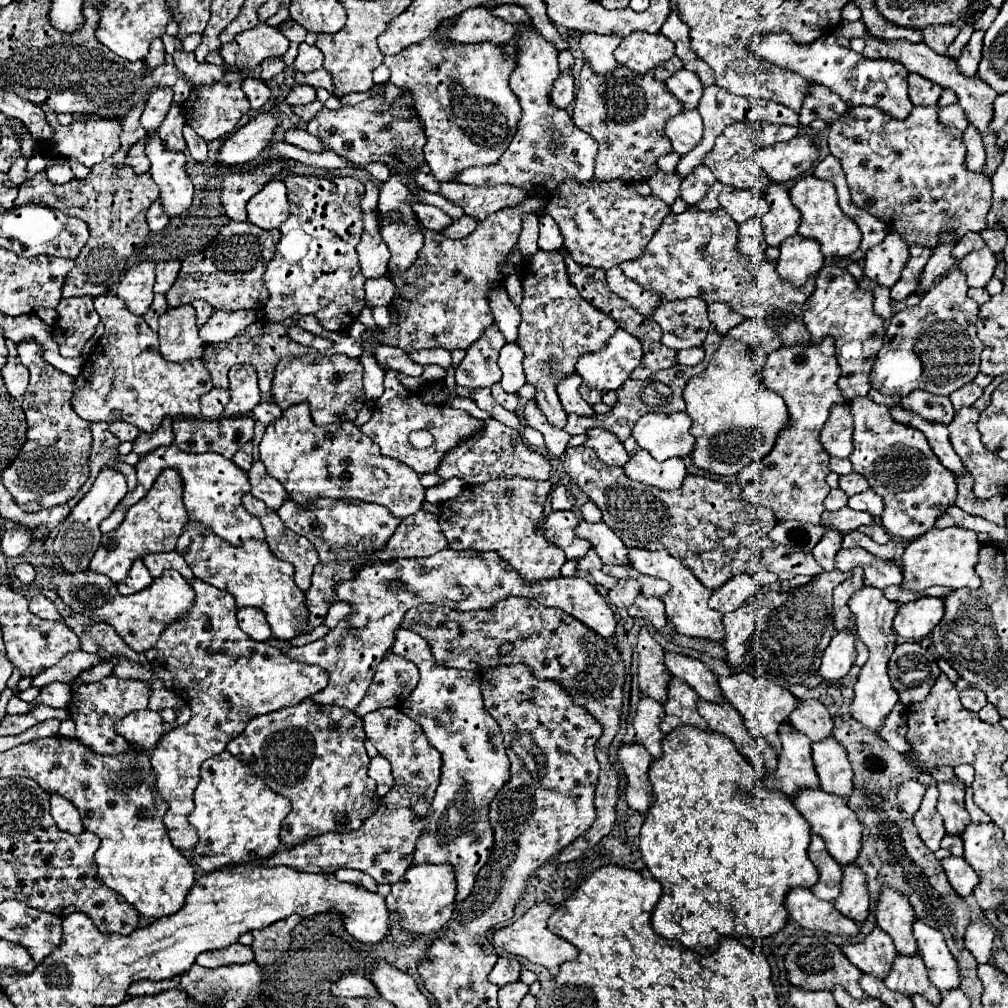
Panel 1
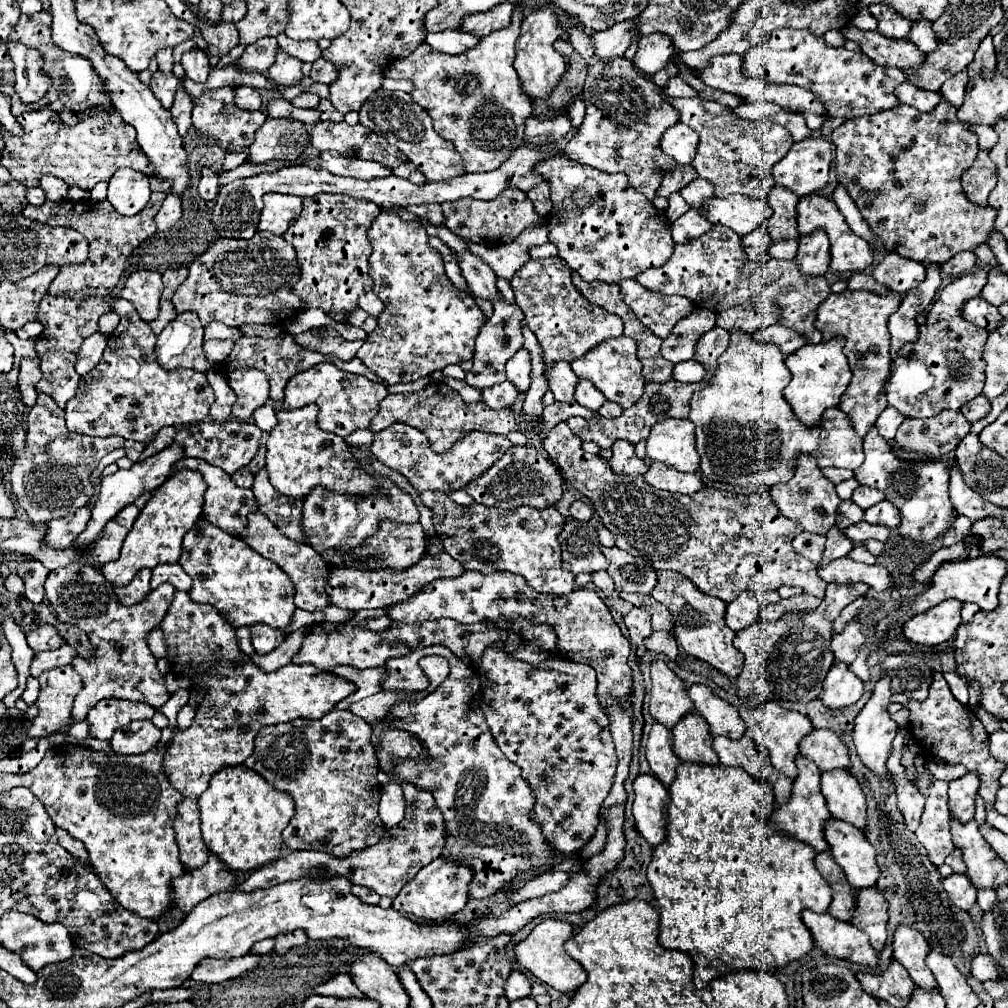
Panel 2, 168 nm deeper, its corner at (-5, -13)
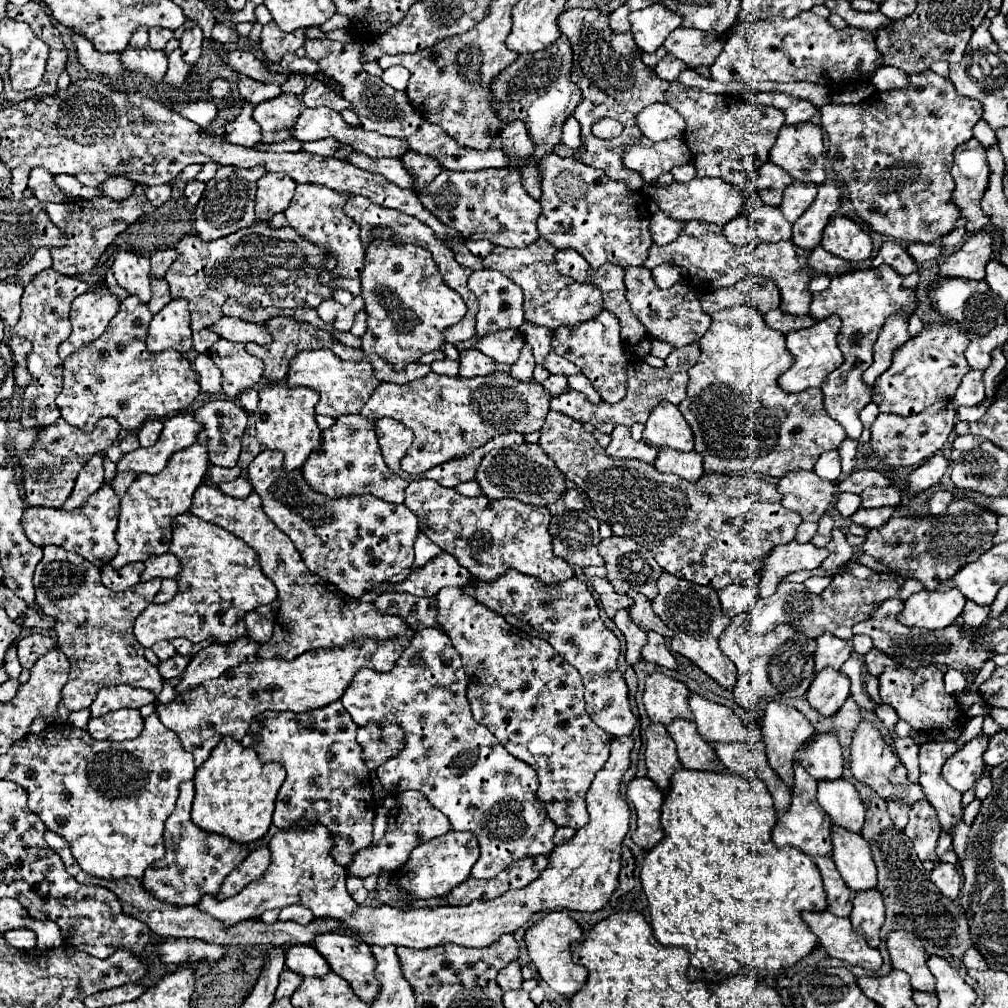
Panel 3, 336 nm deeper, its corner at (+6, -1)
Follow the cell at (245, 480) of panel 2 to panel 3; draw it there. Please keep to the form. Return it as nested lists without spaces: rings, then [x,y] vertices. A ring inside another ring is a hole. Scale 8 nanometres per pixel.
[[[211,466],[209,468],[209,478],[213,482],[229,482],[229,480],[235,480],[241,476],[241,470],[239,466],[233,466],[233,468],[221,468],[221,466]]]

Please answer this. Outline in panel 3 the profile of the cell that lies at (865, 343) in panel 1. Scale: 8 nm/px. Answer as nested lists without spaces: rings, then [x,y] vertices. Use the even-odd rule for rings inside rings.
[[[889,266],[867,268],[867,270],[855,270],[843,276],[833,276],[827,290],[813,294],[809,316],[813,316],[815,320],[825,320],[827,316],[837,314],[843,322],[837,334],[837,342],[839,342],[839,348],[843,348],[845,352],[843,354],[845,362],[837,370],[833,370],[833,374],[829,374],[829,378],[825,380],[825,386],[821,386],[821,392],[823,392],[823,404],[827,414],[833,420],[837,420],[845,428],[847,438],[853,438],[853,440],[859,440],[863,432],[859,412],[873,398],[873,388],[863,382],[863,372],[873,362],[871,350],[873,350],[873,342],[877,340],[879,328],[883,326],[889,314],[903,312],[909,316],[915,312],[915,306],[917,306],[915,292],[905,290],[901,286],[901,280],[903,278]]]

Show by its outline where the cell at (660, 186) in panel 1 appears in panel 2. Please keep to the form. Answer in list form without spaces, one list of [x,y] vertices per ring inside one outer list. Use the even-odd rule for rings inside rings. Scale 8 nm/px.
[[[692,164],[676,166],[674,170],[660,170],[660,172],[662,172],[662,182],[660,182],[660,188],[656,190],[656,196],[664,196],[664,198],[668,198],[672,192],[682,190],[688,182],[698,178]]]

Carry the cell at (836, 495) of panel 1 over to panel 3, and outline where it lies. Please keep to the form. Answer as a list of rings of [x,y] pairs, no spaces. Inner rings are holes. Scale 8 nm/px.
[[[839,492],[837,494],[837,502],[835,502],[835,508],[839,510],[841,516],[849,516],[853,514],[857,508],[861,506],[861,498],[857,494],[849,494],[849,492]]]

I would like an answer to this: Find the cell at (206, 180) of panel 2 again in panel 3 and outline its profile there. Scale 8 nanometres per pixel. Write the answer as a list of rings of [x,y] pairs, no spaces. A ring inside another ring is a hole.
[[[189,180],[187,186],[185,186],[185,196],[187,196],[187,200],[189,200],[191,204],[197,204],[199,198],[201,198],[201,194],[203,194],[203,190],[205,190],[205,184],[203,184],[203,182],[199,182],[199,180]]]

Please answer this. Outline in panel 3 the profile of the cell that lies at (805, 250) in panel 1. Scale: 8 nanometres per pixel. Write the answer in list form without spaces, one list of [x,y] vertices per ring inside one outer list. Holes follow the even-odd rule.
[[[827,180],[819,186],[819,194],[817,194],[815,202],[793,224],[793,238],[791,240],[795,246],[811,252],[813,248],[817,248],[821,244],[823,228],[835,216],[835,212],[839,208],[839,198],[841,198],[841,192],[835,186],[835,182]]]

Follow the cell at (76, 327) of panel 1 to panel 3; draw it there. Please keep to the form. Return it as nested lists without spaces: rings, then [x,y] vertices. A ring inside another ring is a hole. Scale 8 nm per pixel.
[[[47,268],[41,274],[37,274],[37,278],[33,278],[33,282],[25,288],[21,298],[21,320],[17,322],[17,326],[11,328],[11,334],[25,338],[33,344],[33,350],[27,356],[27,368],[33,376],[33,382],[25,388],[23,414],[21,414],[21,424],[25,424],[27,428],[49,426],[61,416],[55,406],[55,398],[61,392],[63,384],[63,360],[59,358],[57,350],[71,334],[71,320],[69,320],[71,302],[79,294],[97,292],[99,288],[101,284],[83,282],[79,278],[65,276],[53,268]]]

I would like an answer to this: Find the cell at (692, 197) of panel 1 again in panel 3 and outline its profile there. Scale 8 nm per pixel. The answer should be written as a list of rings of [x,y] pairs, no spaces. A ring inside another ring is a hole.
[[[685,164],[685,166],[675,166],[675,168],[671,170],[671,174],[675,176],[675,182],[689,182],[689,180],[693,180],[693,178],[697,176],[697,172],[695,172],[693,164]]]

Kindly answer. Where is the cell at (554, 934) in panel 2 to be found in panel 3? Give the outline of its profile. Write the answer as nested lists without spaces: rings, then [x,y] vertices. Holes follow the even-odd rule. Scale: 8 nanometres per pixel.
[[[547,912],[547,916],[543,916],[541,920],[537,920],[527,932],[525,932],[525,944],[527,944],[527,952],[531,962],[535,964],[539,976],[559,994],[563,996],[573,996],[585,982],[587,978],[587,970],[585,966],[579,966],[571,960],[571,952],[569,946],[577,940],[583,938],[583,930],[579,928],[579,924],[569,918],[567,912]]]

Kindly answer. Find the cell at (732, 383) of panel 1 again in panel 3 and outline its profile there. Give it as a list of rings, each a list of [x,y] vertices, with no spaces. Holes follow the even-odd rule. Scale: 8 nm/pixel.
[[[731,306],[731,308],[725,308],[725,310],[715,312],[711,318],[713,318],[713,322],[711,322],[709,330],[707,330],[705,336],[699,340],[701,356],[699,356],[697,364],[689,370],[687,398],[679,404],[681,414],[685,416],[685,420],[689,422],[691,430],[693,430],[693,436],[695,436],[695,452],[699,452],[699,454],[703,456],[705,474],[709,474],[709,472],[717,472],[717,474],[737,474],[737,472],[753,470],[753,472],[763,474],[763,476],[779,478],[781,474],[785,474],[785,472],[789,472],[789,470],[797,470],[797,468],[811,470],[811,468],[815,466],[815,462],[817,462],[817,458],[819,458],[821,452],[837,450],[847,436],[845,436],[845,430],[841,430],[841,424],[835,422],[833,418],[829,418],[829,414],[825,412],[823,392],[821,392],[819,388],[809,388],[809,390],[799,392],[799,394],[787,394],[787,392],[783,392],[783,390],[777,386],[777,376],[779,376],[783,370],[787,370],[789,364],[793,362],[793,360],[791,360],[791,354],[787,354],[787,350],[785,350],[785,336],[783,336],[781,332],[775,332],[773,328],[765,326],[763,314],[761,314],[759,310],[749,310],[749,306]]]

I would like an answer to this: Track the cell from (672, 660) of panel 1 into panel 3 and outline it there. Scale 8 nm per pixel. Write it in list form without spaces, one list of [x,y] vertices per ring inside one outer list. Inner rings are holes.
[[[699,694],[689,696],[689,708],[695,716],[697,730],[703,738],[713,742],[756,743],[762,739],[758,724],[743,724],[733,710],[711,702]]]

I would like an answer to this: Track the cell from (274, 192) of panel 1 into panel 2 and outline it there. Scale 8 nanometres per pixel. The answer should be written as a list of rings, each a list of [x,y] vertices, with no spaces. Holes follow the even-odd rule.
[[[266,194],[258,230],[284,234],[286,228],[300,216],[300,212],[302,212],[302,198],[288,194]]]

